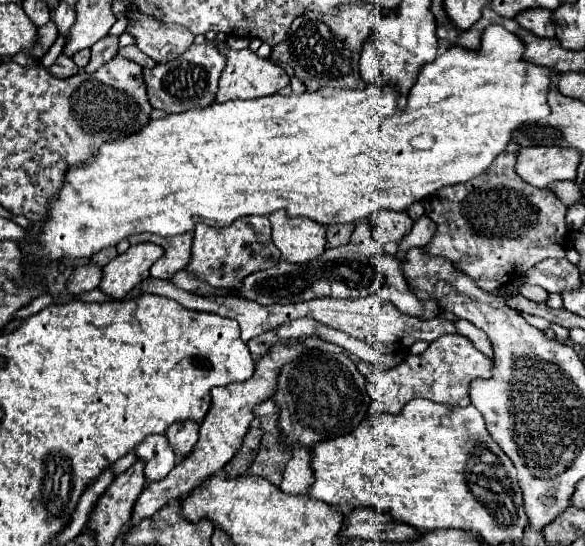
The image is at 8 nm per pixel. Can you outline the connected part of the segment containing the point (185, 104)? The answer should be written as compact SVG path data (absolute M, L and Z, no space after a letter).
M204 41L202 45L192 43L180 57L158 63L154 69L144 67L144 83L148 89L148 101L154 109L162 109L166 113L182 113L198 107L208 107L216 99L218 79L226 67L226 57L218 49L218 41Z

